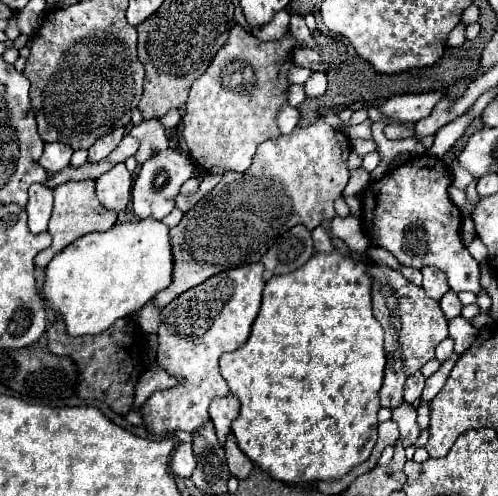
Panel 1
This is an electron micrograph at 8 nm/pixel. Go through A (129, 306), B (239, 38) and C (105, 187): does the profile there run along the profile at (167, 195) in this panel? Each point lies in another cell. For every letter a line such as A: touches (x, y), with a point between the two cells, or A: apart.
A: touches (148, 218)
B: touches (191, 158)
C: touches (131, 189)

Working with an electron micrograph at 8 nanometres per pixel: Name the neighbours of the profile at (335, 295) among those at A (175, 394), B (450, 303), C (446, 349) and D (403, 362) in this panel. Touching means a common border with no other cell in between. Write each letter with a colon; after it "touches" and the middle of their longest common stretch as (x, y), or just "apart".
A: touches (245, 342)
B: apart
C: apart
D: touches (381, 327)

